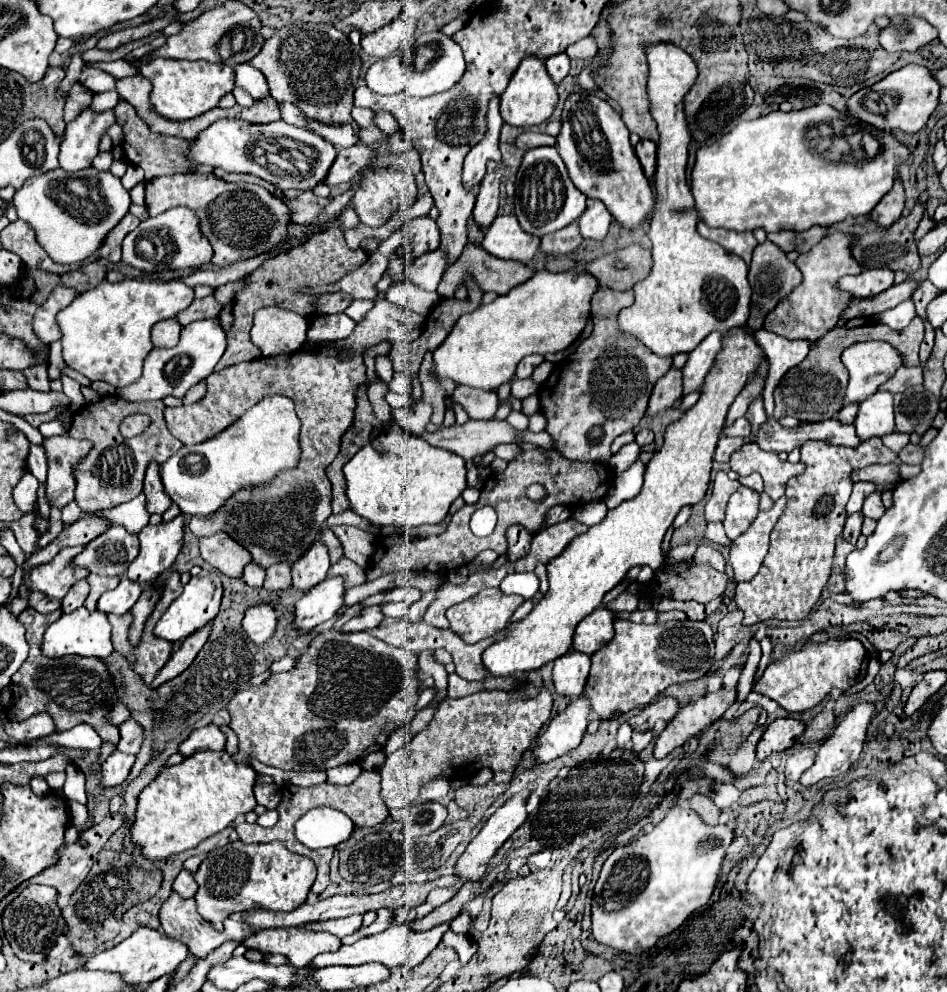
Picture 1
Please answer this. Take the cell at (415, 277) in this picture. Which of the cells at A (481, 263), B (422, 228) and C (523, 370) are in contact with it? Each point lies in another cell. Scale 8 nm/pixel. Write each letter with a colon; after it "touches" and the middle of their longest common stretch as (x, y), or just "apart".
A: touches (441, 278)
B: touches (425, 252)
C: apart

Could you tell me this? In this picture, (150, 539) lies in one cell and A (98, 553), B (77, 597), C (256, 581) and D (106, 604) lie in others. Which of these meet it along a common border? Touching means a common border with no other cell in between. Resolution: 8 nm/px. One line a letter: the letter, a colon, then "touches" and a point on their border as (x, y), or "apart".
A: touches (135, 556)
B: apart
C: apart
D: touches (133, 581)

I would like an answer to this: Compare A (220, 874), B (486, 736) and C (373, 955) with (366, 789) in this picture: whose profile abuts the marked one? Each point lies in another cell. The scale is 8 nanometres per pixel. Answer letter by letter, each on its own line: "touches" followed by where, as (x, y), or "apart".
A: touches (288, 850)
B: touches (380, 795)
C: apart

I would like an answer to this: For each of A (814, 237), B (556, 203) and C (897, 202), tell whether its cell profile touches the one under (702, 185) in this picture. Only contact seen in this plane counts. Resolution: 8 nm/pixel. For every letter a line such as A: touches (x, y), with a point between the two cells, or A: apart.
A: touches (798, 231)
B: apart
C: touches (885, 194)

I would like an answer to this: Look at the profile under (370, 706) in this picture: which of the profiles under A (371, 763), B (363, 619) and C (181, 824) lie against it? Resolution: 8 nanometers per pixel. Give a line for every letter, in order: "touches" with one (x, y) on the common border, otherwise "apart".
A: touches (369, 754)
B: touches (354, 631)
C: touches (238, 761)

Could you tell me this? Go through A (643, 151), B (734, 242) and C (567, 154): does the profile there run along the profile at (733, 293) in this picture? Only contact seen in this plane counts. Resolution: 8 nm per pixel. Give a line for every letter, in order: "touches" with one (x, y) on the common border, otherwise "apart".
A: touches (655, 161)
B: touches (720, 245)
C: touches (654, 194)

